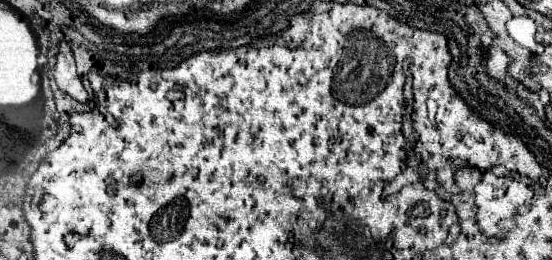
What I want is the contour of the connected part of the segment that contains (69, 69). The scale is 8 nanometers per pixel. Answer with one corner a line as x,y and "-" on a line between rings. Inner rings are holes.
65,41
59,43
59,53
55,57
55,71
53,71
53,79
57,83
57,87
61,91
65,91
67,95
71,95
73,99
87,103
87,91
75,71
75,59
73,53
69,49
69,45

